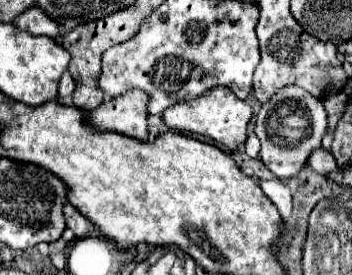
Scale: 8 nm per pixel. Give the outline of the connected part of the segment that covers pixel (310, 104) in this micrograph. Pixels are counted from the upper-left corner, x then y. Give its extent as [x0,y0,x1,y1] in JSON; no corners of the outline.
[255,87,327,179]

